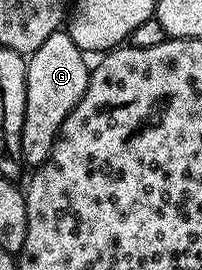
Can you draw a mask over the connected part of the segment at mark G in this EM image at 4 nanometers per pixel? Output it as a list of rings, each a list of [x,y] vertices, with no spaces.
[[[67,30],[56,31],[37,51],[33,51],[28,59],[28,80],[26,81],[26,117],[22,121],[22,153],[25,164],[39,165],[45,163],[52,154],[52,146],[56,138],[60,136],[62,125],[66,117],[78,105],[80,98],[88,88],[88,77],[90,74],[90,63],[87,63],[85,52],[74,43]]]

